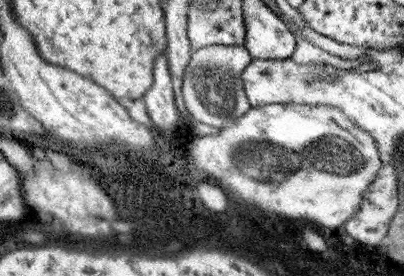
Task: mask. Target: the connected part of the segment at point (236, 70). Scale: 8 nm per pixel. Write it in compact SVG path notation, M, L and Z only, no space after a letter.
M209 45L200 49L191 46L191 58L182 80L182 95L185 106L195 123L213 127L227 126L245 114L252 106L246 98L242 73L251 64L251 55L245 48Z

